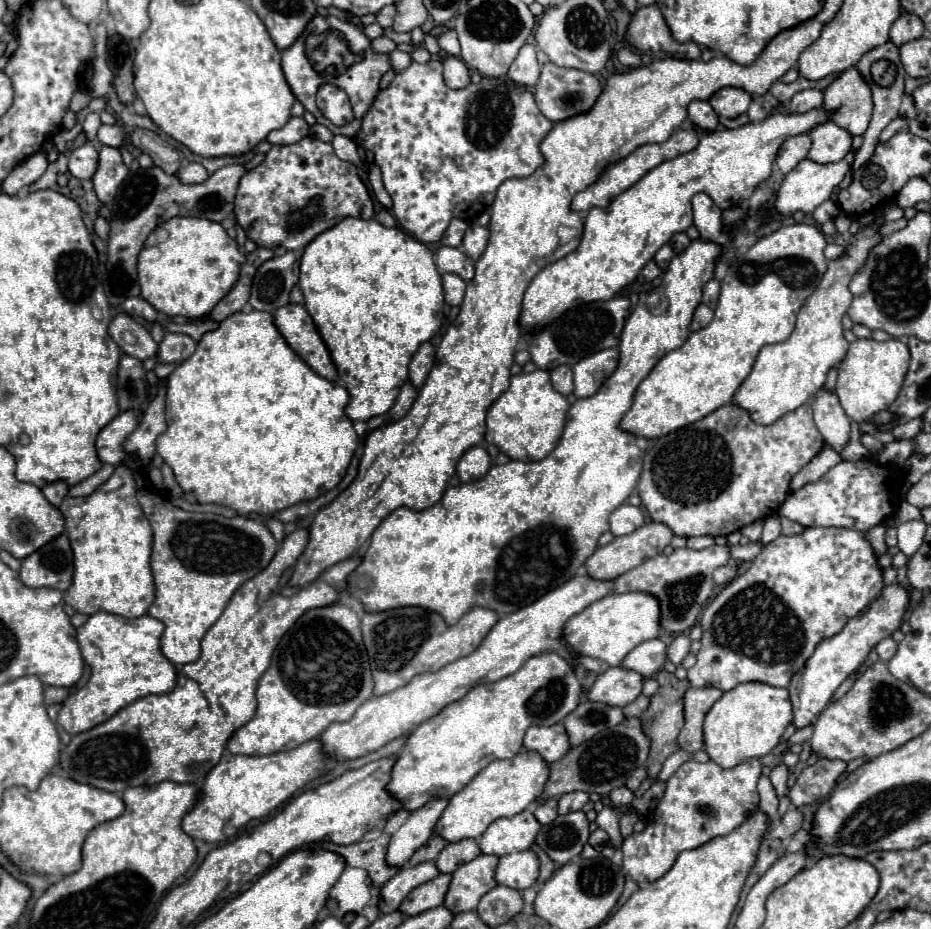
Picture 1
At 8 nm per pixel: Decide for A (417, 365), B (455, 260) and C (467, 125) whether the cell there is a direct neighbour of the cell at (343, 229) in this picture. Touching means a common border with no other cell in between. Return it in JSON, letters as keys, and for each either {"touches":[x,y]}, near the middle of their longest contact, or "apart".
{"A":{"touches":[414,355]},"B":{"touches":[436,265]},"C":{"touches":[413,236]}}

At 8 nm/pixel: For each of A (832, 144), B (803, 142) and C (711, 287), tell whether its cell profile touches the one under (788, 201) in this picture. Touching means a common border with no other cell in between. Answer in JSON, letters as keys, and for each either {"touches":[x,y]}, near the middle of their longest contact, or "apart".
{"A":{"touches":[829,162]},"B":{"touches":[794,167]},"C":"apart"}

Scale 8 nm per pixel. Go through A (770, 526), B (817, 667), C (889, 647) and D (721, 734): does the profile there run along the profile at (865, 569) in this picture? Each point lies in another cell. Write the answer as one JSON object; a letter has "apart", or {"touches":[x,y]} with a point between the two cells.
{"A":{"touches":[773,540]},"B":{"touches":[833,635]},"C":"apart","D":{"touches":[755,681]}}

